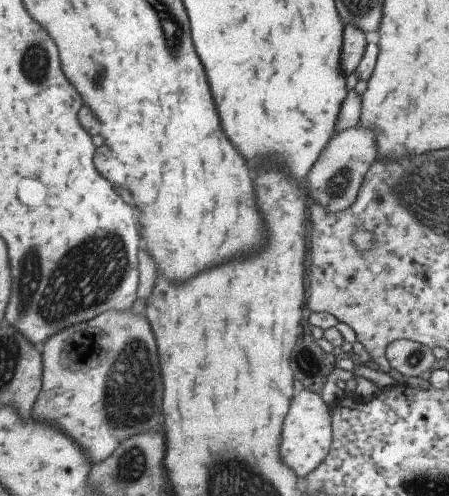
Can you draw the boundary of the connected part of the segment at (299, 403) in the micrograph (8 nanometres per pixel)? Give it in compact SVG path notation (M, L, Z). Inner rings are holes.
M302 389L291 397L288 411L280 430L279 458L303 479L327 456L331 441L330 405L327 405L317 393Z

